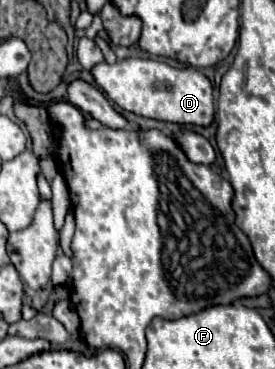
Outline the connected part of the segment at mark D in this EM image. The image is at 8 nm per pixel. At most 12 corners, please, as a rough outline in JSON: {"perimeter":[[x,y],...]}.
{"perimeter":[[130,57],[92,69],[124,111],[178,125],[214,123],[198,69]]}

